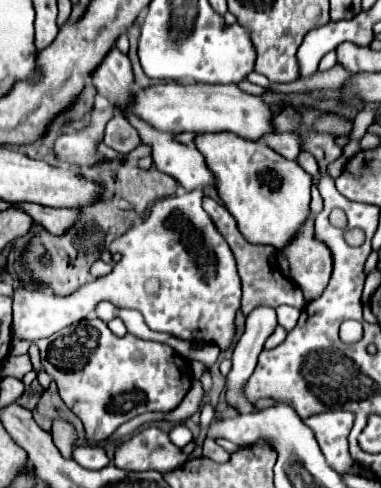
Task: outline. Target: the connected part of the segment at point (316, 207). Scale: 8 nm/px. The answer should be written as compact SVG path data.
M314 177L314 183L312 183L312 203L310 203L312 215L318 215L322 211L322 197L320 197L320 191L318 191L318 179L320 177Z

